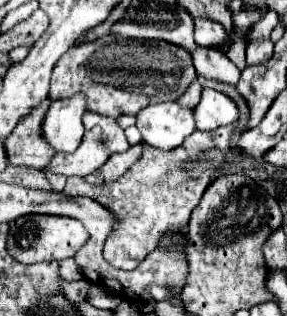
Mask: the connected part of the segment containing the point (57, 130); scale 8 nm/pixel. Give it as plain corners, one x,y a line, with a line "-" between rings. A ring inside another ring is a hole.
82,94
56,100
48,106
42,120
42,138
54,152
74,152
84,134
82,114
86,112
86,100

